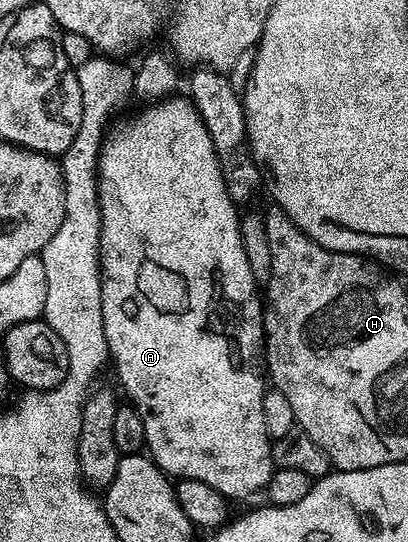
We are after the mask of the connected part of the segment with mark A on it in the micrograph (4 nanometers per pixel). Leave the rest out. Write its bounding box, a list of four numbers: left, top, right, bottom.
[99,96,273,499]

